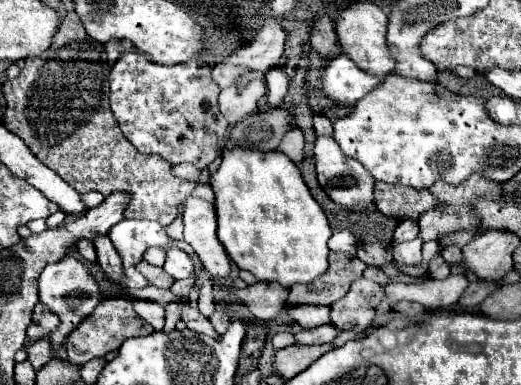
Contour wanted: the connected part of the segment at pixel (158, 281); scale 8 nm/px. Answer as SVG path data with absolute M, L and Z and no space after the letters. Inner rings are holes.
M140 262L138 266L138 272L146 276L148 284L150 286L156 286L156 288L170 288L174 284L174 278L170 278L170 274L164 272L164 268L156 268L156 266L150 266L148 262Z

